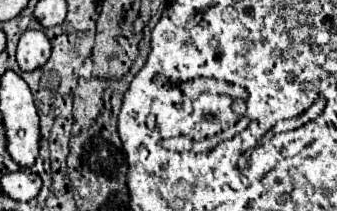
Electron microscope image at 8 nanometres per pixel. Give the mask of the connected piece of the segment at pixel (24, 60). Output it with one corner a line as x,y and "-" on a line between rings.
26,31
20,37
16,49
16,61
22,71
34,71
46,65
50,55
52,55
52,43
44,31

